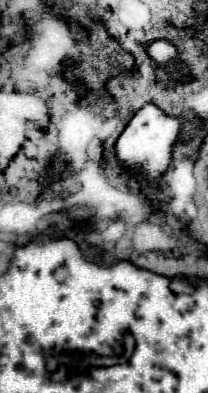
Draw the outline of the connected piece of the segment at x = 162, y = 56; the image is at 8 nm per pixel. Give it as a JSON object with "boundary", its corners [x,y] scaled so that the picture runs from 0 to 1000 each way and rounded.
{"boundary":[[[731,107],[712,117],[712,132],[721,132],[731,153],[779,163],[779,168],[808,163],[846,142],[846,122],[827,112],[808,112],[808,107]]]}

